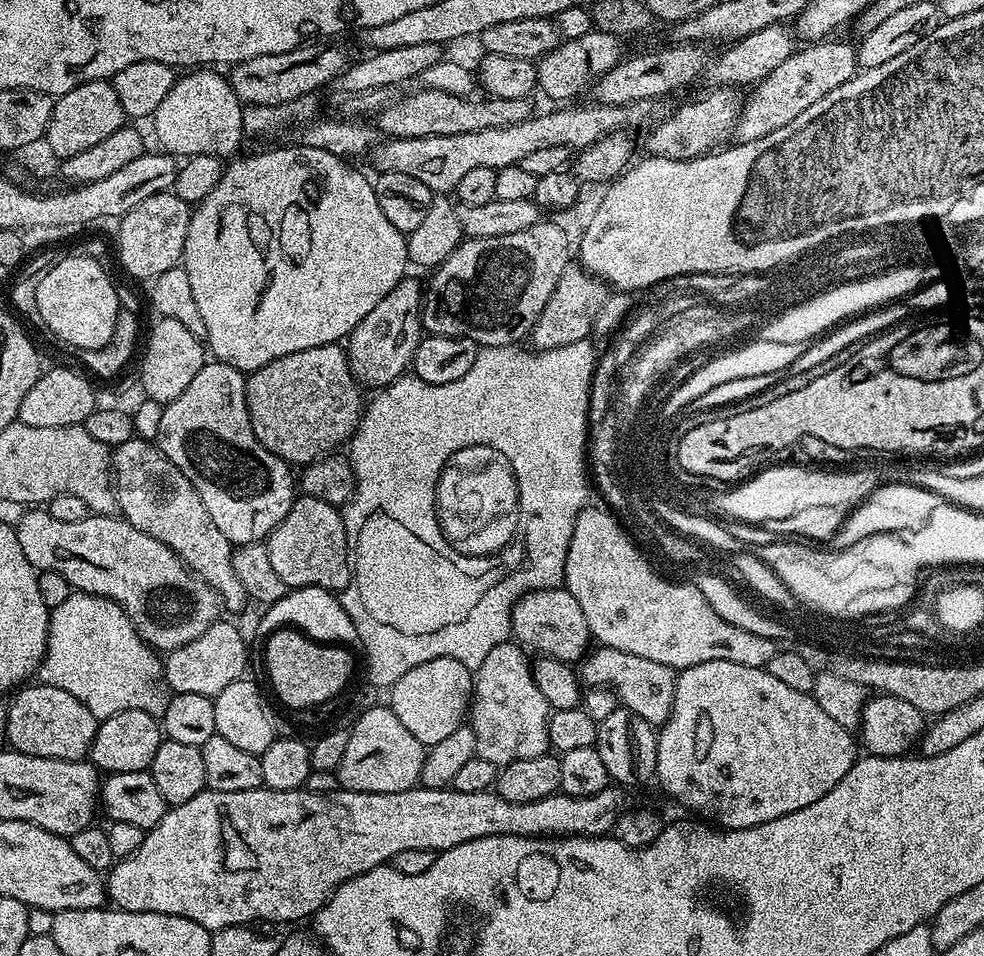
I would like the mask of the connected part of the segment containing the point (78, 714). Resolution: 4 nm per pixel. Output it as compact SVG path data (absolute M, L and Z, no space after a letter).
M32 683L21 687L7 701L8 713L4 716L4 736L8 739L7 747L11 751L38 758L85 759L94 742L98 725L96 716L90 714L90 710L86 710L86 706L82 706L82 702L74 698L74 694L66 694L66 690L58 690L58 686Z

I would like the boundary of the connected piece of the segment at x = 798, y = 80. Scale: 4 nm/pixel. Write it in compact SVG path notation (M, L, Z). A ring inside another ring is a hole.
M828 38L823 42L797 47L796 52L782 62L782 66L770 70L770 74L766 74L766 78L747 93L749 96L743 97L740 117L734 129L735 139L739 143L754 142L758 138L766 138L766 134L774 134L774 130L782 130L782 126L794 122L798 114L814 106L818 98L826 98L830 90L838 90L842 82L850 82L856 77L858 65L855 47L836 39Z

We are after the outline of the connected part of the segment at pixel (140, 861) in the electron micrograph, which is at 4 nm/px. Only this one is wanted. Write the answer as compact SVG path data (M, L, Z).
M417 786L401 792L309 792L297 790L274 790L259 787L254 790L238 790L237 792L199 792L190 802L171 805L165 811L162 822L158 826L147 829L140 845L129 856L121 856L112 865L106 876L106 896L115 907L122 912L153 912L154 914L174 914L182 918L190 918L190 922L198 922L204 928L215 930L231 924L251 925L252 920L273 920L276 924L288 924L291 920L304 920L315 917L316 911L332 896L336 887L344 884L358 874L366 874L366 870L374 870L380 864L388 864L402 850L430 850L441 853L447 848L462 846L462 842L470 842L474 838L514 834L515 836L543 836L559 838L562 836L602 836L611 833L616 826L616 820L625 811L624 796L616 786L604 788L598 794L589 796L566 796L557 794L547 796L538 802L506 802L495 790L479 792L478 794L462 794L451 786L447 788L426 788Z

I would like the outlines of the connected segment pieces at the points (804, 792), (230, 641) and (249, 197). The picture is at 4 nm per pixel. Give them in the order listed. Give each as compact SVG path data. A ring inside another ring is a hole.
M702 662L698 666L683 669L677 675L674 702L668 715L668 721L659 729L656 737L658 762L655 779L660 780L666 795L673 796L682 807L697 812L697 814L692 813L697 817L724 830L749 828L758 826L762 822L770 822L774 818L782 818L782 814L794 814L794 810L802 810L802 806L810 806L810 802L818 802L822 794L834 790L834 786L838 786L838 782L846 778L846 774L858 759L858 744L854 736L854 741L852 741L852 736L853 733L849 729L838 726L838 722L834 722L834 718L830 718L830 714L826 714L826 710L818 706L818 702L811 694L784 685L778 678L774 678L774 674L770 674L767 668L738 666L738 662Z
M221 618L211 624L198 638L178 646L178 650L167 653L162 660L162 680L172 687L173 693L202 694L215 698L219 692L226 690L230 682L245 679L249 671L249 641L227 618Z
M301 146L301 148L276 148L273 152L260 152L257 156L244 156L241 160L236 160L233 164L229 163L225 167L222 178L218 182L218 186L214 186L211 194L206 194L206 198L200 204L195 205L192 213L192 221L190 222L190 230L186 234L186 246L184 247L184 258L182 266L186 270L186 274L190 274L190 291L194 294L194 303L198 306L202 318L206 321L206 348L209 353L212 352L217 361L221 364L229 364L234 366L245 374L258 370L262 366L266 366L270 362L274 362L278 358L282 358L286 354L294 354L298 350L310 350L314 346L326 346L327 344L340 344L345 338L351 336L353 330L358 326L358 322L362 322L362 318L366 318L366 314L370 314L370 310L374 310L374 306L378 306L378 302L382 302L382 298L386 298L386 294L390 294L390 290L394 290L398 286L398 282L405 279L406 270L409 271L408 263L408 241L405 233L397 230L390 223L386 214L382 214L382 206L378 206L378 198L376 197L376 189L371 179L367 180L362 173L356 168L351 168L349 161L343 156L335 156L321 148L309 148Z

